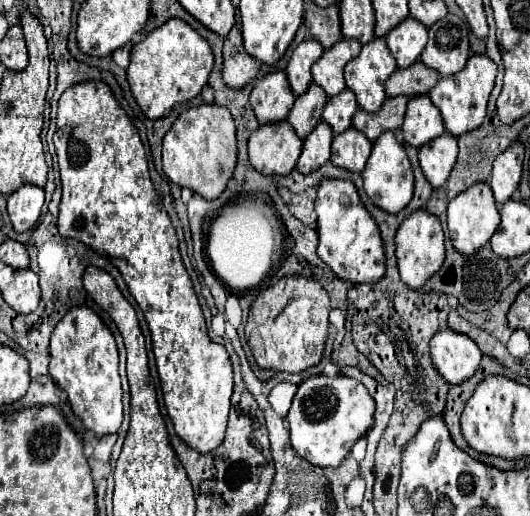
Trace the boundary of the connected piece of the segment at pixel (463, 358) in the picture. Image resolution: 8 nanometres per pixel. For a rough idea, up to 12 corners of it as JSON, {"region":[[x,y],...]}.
{"region":[[451,329],[433,335],[435,369],[451,385],[479,367],[481,351]]}

